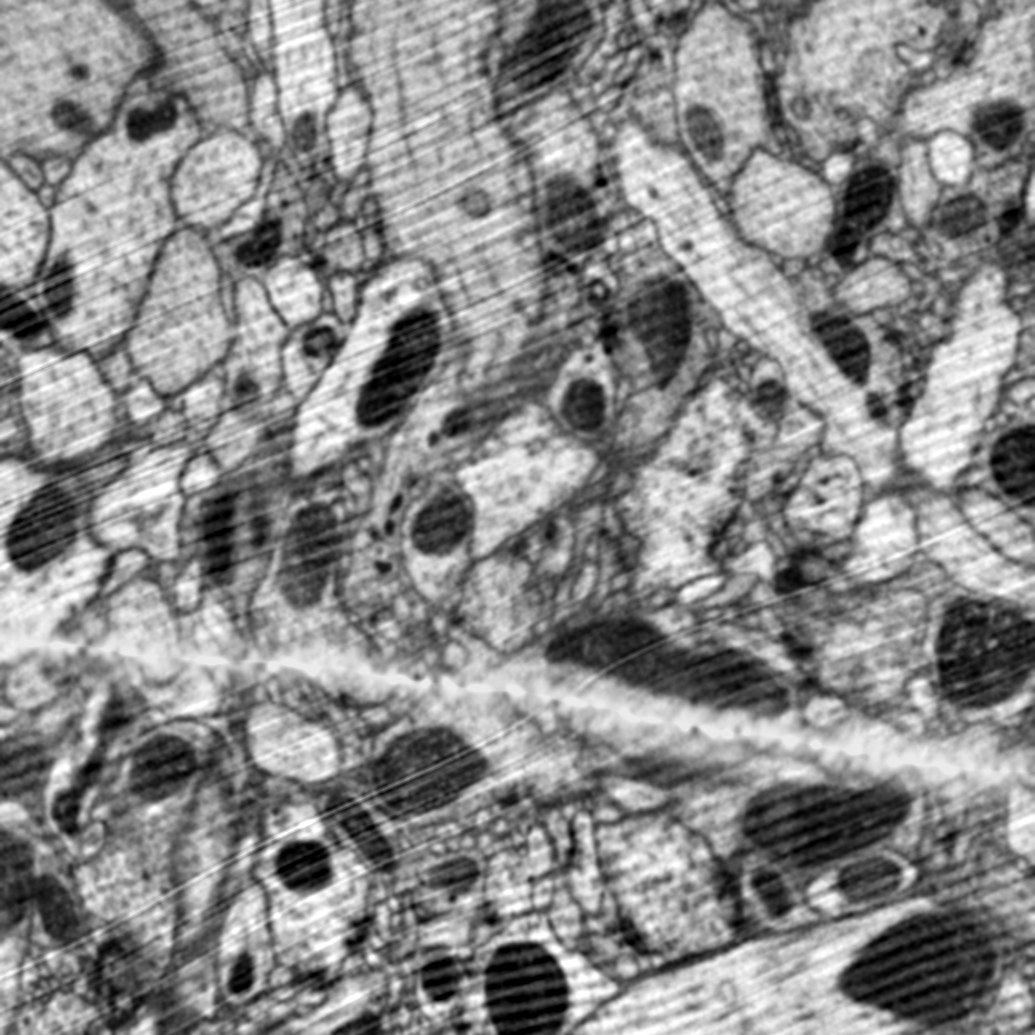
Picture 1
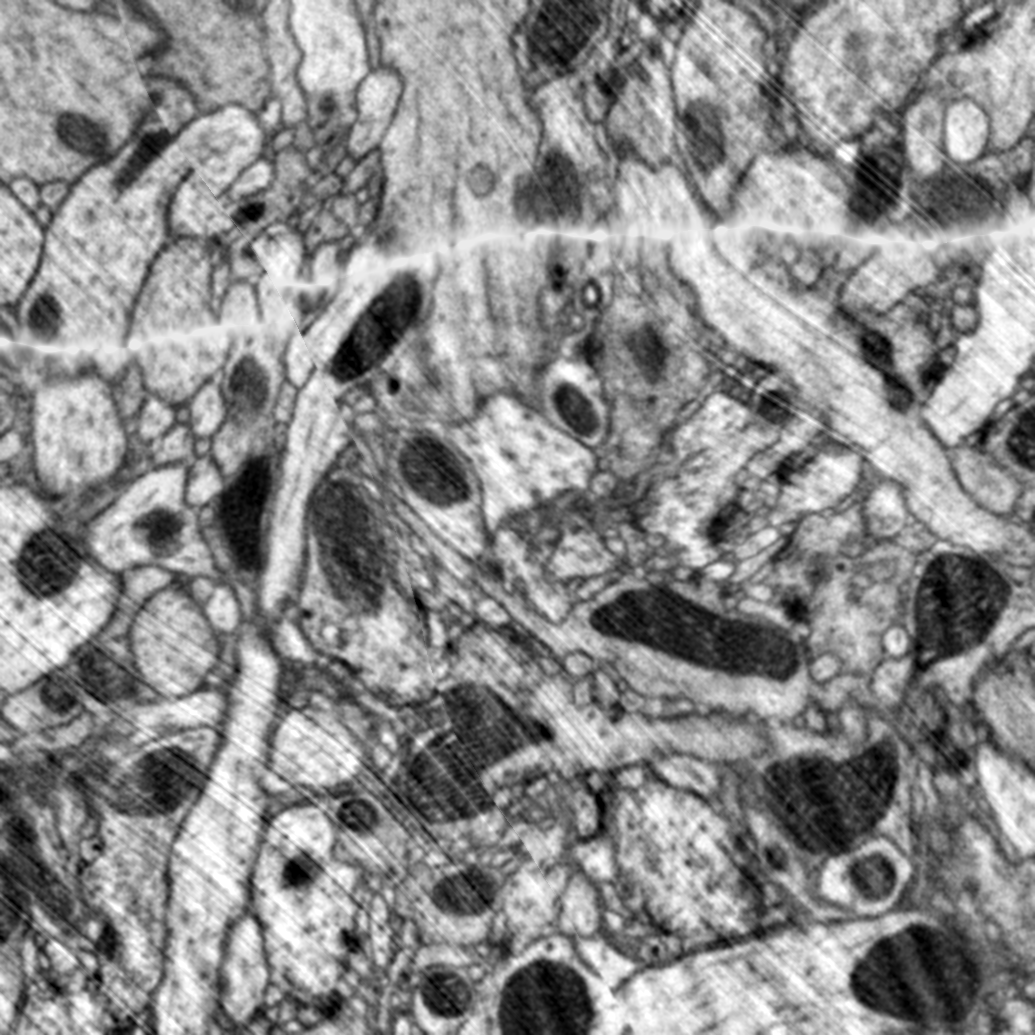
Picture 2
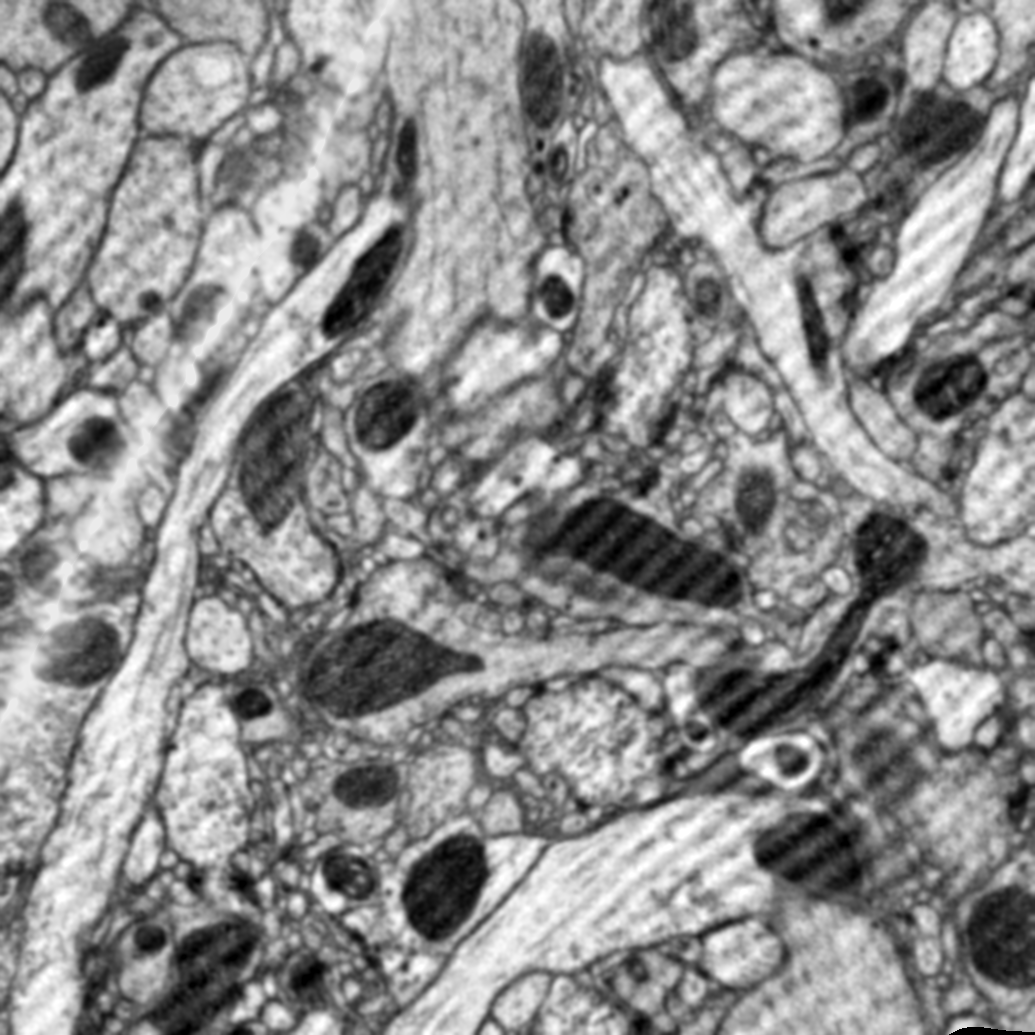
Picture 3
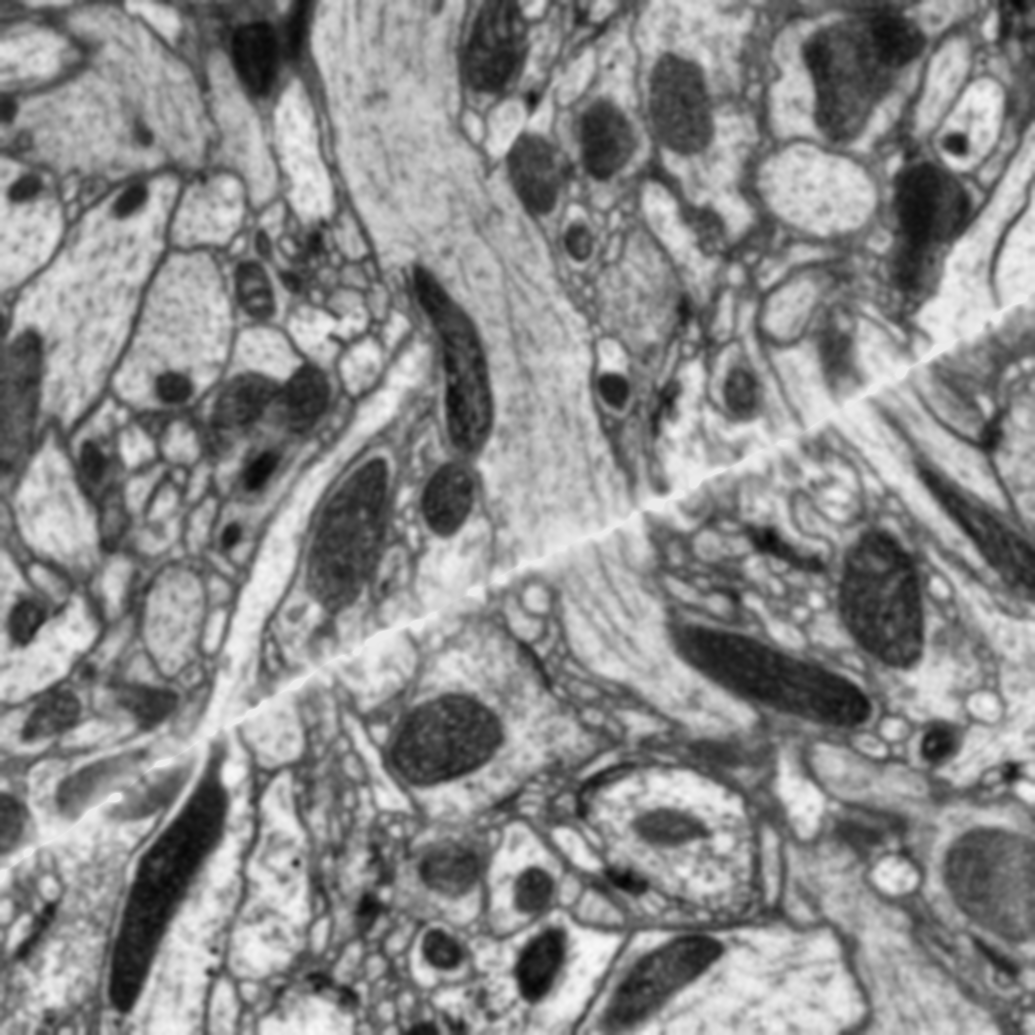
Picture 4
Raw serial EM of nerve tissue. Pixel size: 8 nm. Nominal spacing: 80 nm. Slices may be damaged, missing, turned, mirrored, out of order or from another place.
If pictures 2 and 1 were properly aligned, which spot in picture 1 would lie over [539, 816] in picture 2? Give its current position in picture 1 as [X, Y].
[522, 841]

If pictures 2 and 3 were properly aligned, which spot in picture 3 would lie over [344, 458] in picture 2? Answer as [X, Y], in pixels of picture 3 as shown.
[295, 375]

